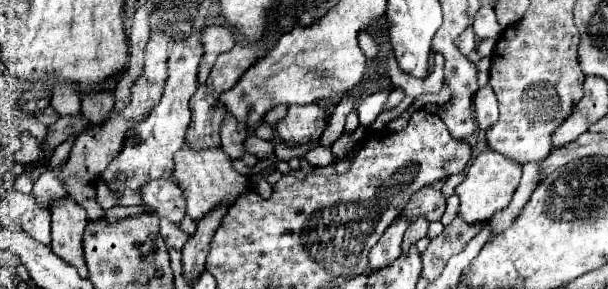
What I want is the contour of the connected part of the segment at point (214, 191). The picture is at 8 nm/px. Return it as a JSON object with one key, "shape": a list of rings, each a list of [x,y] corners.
{"shape":[[[184,142],[182,148],[174,154],[174,178],[184,188],[188,202],[186,212],[192,216],[192,220],[200,220],[200,216],[204,216],[208,208],[216,208],[216,204],[232,204],[238,196],[250,192],[250,180],[232,168],[232,160],[224,154],[222,146],[192,150]]]}

